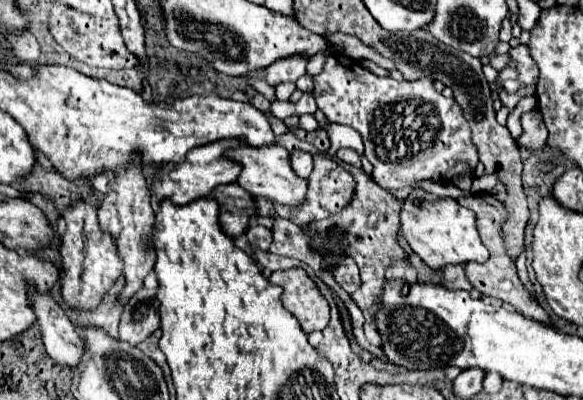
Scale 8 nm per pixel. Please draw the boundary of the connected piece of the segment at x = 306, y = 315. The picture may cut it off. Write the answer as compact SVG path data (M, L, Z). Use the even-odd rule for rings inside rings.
M277 270L269 280L283 286L281 302L289 312L293 312L307 334L313 330L325 330L325 326L329 324L329 302L305 270Z

